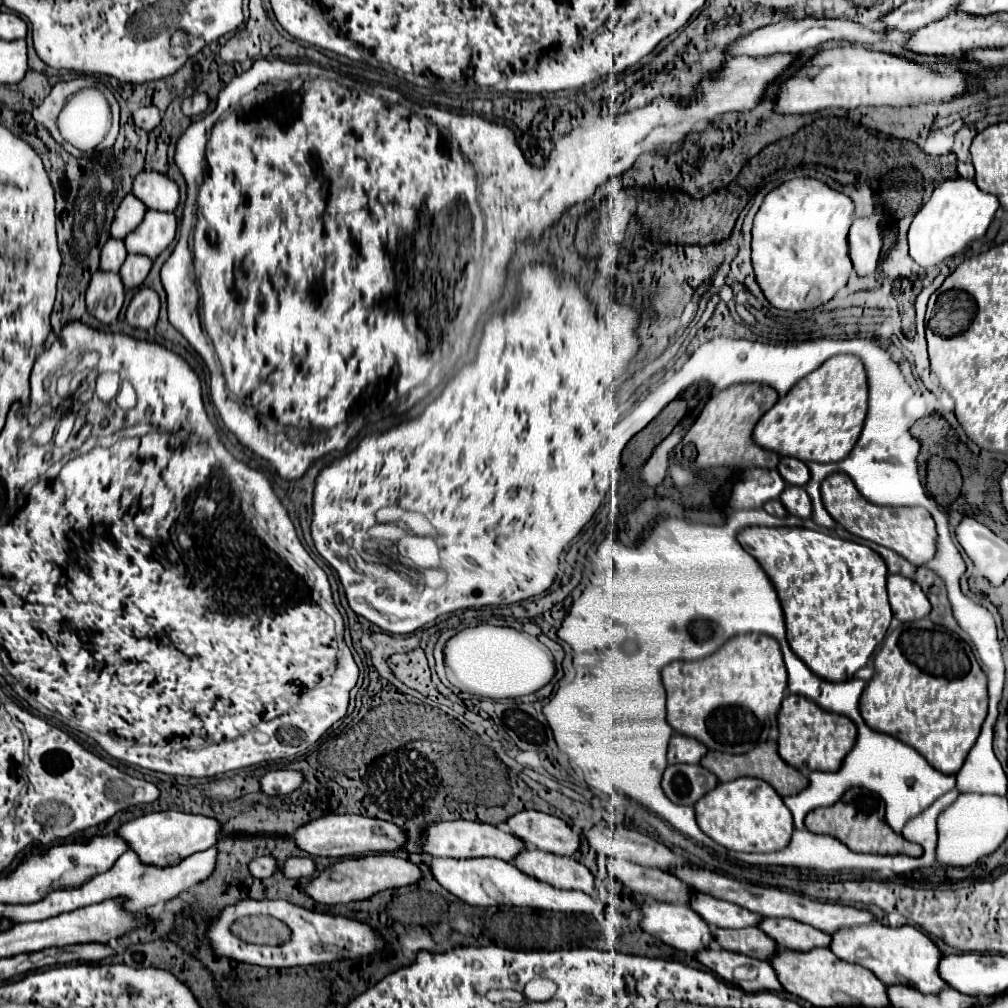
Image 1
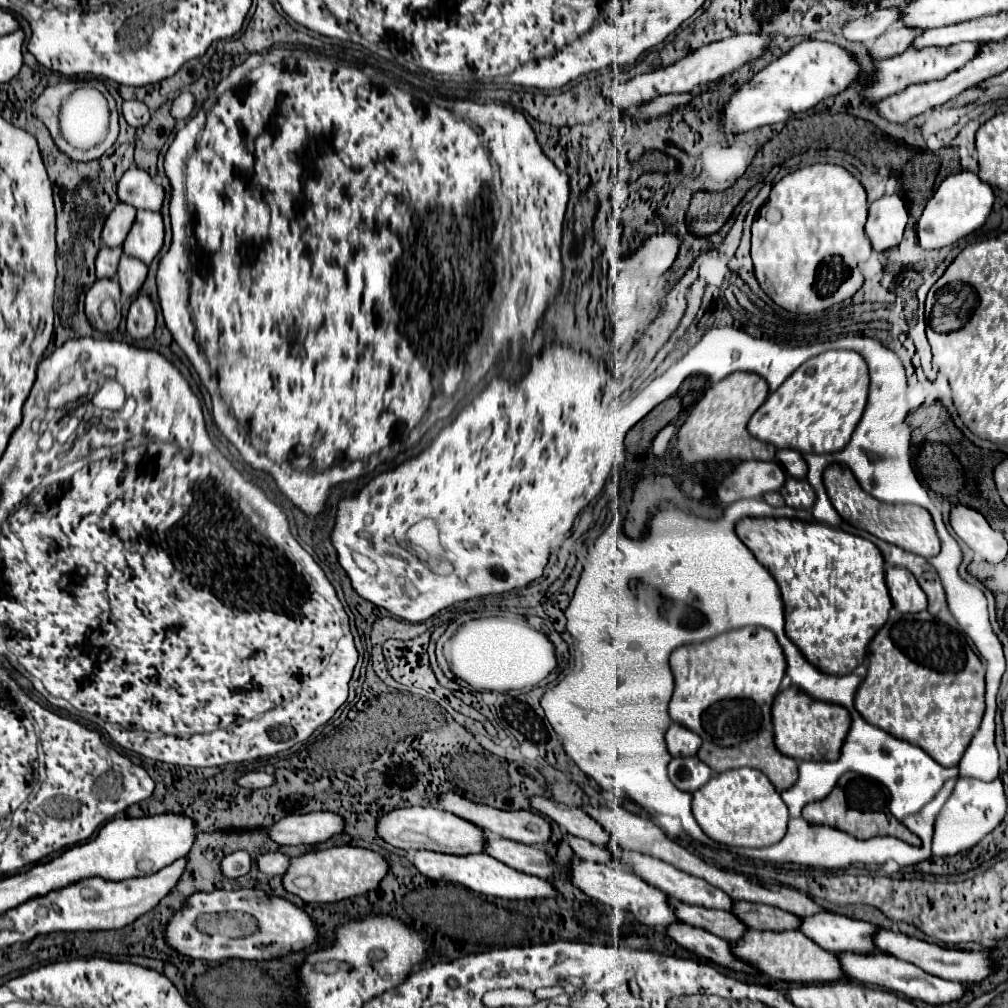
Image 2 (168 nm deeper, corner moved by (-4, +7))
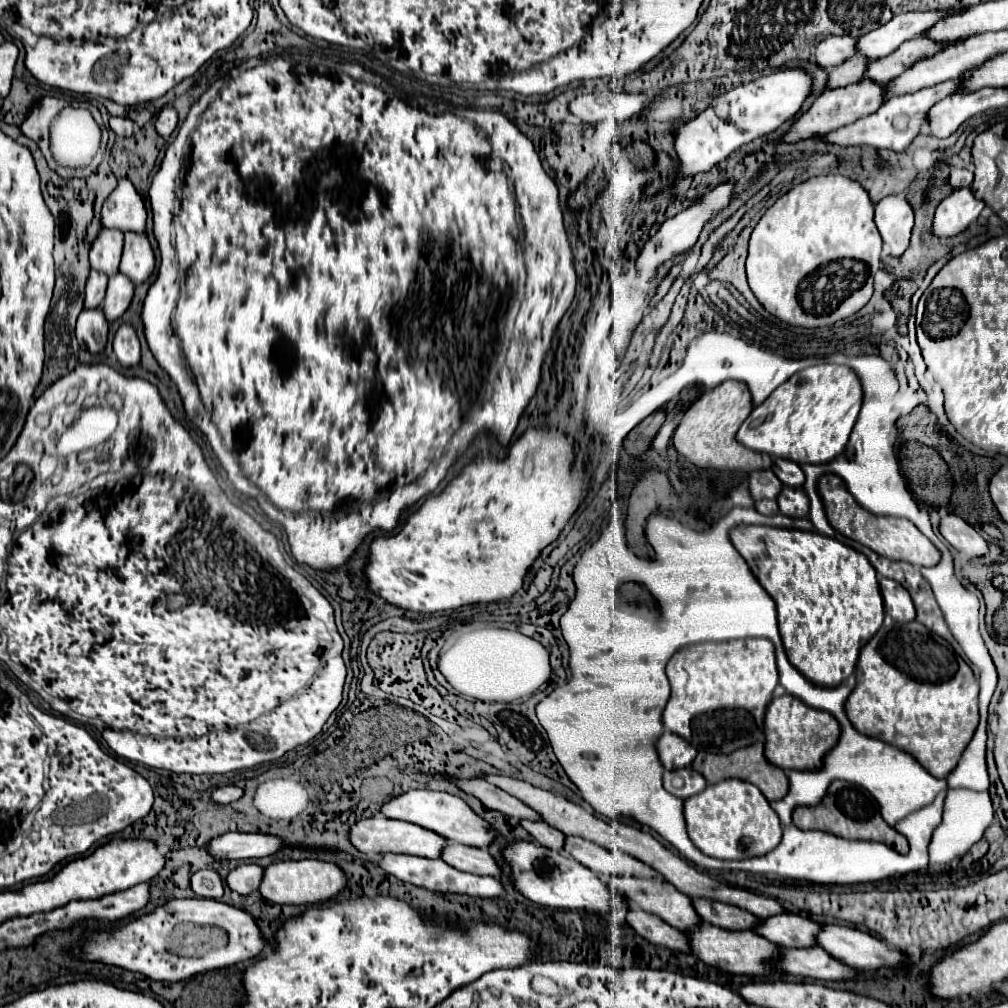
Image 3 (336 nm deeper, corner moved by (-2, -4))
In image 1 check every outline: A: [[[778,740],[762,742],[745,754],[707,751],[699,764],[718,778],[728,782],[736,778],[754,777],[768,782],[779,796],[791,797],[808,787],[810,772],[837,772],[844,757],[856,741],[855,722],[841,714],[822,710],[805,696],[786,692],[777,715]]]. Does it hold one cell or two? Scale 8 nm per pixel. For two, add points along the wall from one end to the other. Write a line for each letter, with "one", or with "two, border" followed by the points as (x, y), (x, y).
A: two, border (777, 741), (777, 753), (789, 765), (795, 767), (806, 777)

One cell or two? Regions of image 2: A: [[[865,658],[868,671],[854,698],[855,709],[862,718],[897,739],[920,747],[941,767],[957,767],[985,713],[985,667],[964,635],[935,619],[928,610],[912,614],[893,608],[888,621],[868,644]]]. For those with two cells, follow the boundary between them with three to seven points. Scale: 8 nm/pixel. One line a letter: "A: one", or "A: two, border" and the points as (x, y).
A: one

